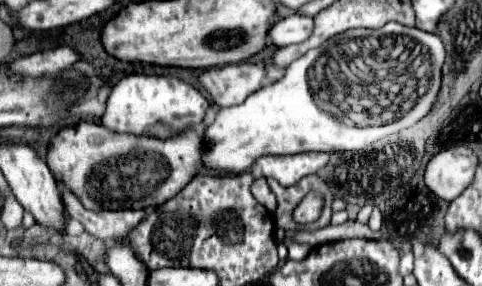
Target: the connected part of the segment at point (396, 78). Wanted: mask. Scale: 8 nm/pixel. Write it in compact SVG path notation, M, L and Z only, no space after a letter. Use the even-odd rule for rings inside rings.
M388 22L382 28L354 28L354 30L346 30L342 34L332 36L330 40L326 40L322 46L306 52L302 58L298 58L296 62L292 62L286 68L286 74L282 80L268 84L260 90L256 90L254 94L250 94L242 104L238 106L230 106L230 108L222 108L216 114L216 120L206 128L204 132L204 152L202 152L202 166L212 170L214 174L242 174L246 170L250 170L250 166L256 162L256 158L260 156L268 156L268 154L300 154L300 152L336 152L336 150L364 150L368 146L372 146L372 142L398 132L402 128L408 128L412 124L416 124L424 114L428 114L428 106L432 106L432 102L436 100L436 94L440 90L440 70L444 64L444 44L440 42L440 38L436 38L436 34L432 32L424 32L418 28L410 28L410 26L402 26L398 22Z

